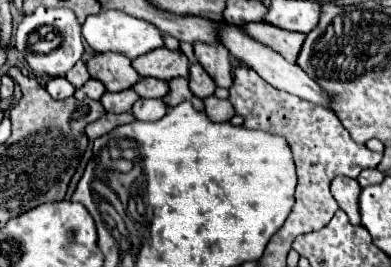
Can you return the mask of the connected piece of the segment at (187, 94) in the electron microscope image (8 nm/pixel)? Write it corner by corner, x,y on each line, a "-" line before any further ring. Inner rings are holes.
172,79
172,81
168,81
168,87
170,87
168,95
162,97
166,107
174,107
174,105
178,105
182,101
190,101
196,111
204,109
202,101
196,99
196,95
192,95
192,91
188,89
188,79

